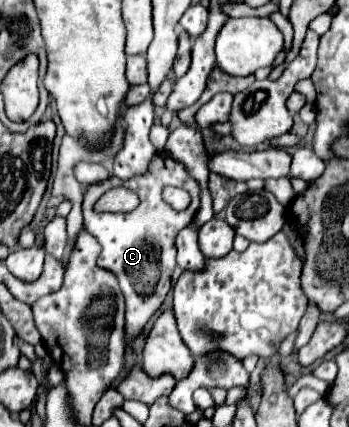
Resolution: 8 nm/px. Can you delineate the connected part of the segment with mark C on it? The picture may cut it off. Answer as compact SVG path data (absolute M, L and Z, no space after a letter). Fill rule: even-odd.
M157 152L145 174L133 176L131 180L119 180L111 176L109 180L89 184L83 188L83 228L97 238L101 244L101 252L97 256L97 266L113 272L117 276L119 288L125 296L127 304L127 338L135 338L141 334L147 326L147 320L161 308L167 292L171 290L171 274L175 268L175 238L177 234L193 220L197 208L199 208L199 182L187 172L183 162L171 158L167 152ZM125 186L139 194L141 204L133 212L125 214L97 214L93 212L93 204L101 194L105 194L109 188ZM165 186L177 186L191 194L191 204L187 210L177 212L169 204L163 202L161 190Z

